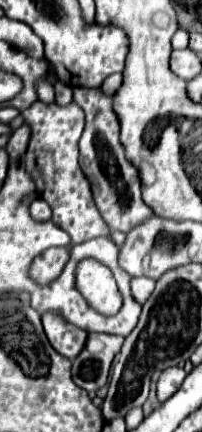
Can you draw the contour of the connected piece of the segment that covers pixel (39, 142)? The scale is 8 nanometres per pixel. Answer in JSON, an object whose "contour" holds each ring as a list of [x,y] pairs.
{"contour":[[[36,101],[32,107],[22,111],[22,115],[26,125],[32,127],[30,143],[24,153],[24,169],[32,175],[38,195],[52,207],[52,221],[62,229],[70,225],[70,235],[76,243],[110,235],[108,225],[102,221],[102,215],[92,201],[90,183],[78,165],[78,141],[84,129],[82,109],[74,101],[66,107]]]}

